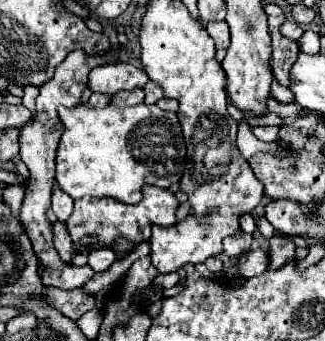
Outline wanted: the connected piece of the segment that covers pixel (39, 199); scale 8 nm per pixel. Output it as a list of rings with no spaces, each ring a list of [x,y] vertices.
[[[111,49],[103,55],[87,55],[85,51],[71,51],[71,55],[67,55],[67,59],[55,69],[53,79],[49,79],[45,85],[39,87],[39,97],[37,97],[37,105],[35,105],[35,119],[25,123],[25,127],[21,129],[21,135],[19,135],[21,159],[29,167],[31,179],[27,185],[27,193],[25,193],[25,201],[20,208],[19,218],[27,229],[27,235],[33,243],[33,249],[35,249],[39,261],[45,265],[45,271],[41,275],[43,285],[53,285],[53,287],[61,287],[61,289],[75,289],[75,287],[83,287],[95,275],[95,271],[89,265],[73,267],[73,265],[61,261],[61,257],[55,251],[53,241],[51,241],[53,235],[51,235],[51,223],[47,219],[46,211],[51,206],[51,189],[53,189],[53,181],[55,181],[55,151],[57,151],[59,135],[61,135],[61,123],[59,123],[57,107],[81,103],[81,93],[87,87],[89,71],[93,67],[103,65],[103,63],[127,63],[129,57],[131,57],[131,53],[127,49]]]

